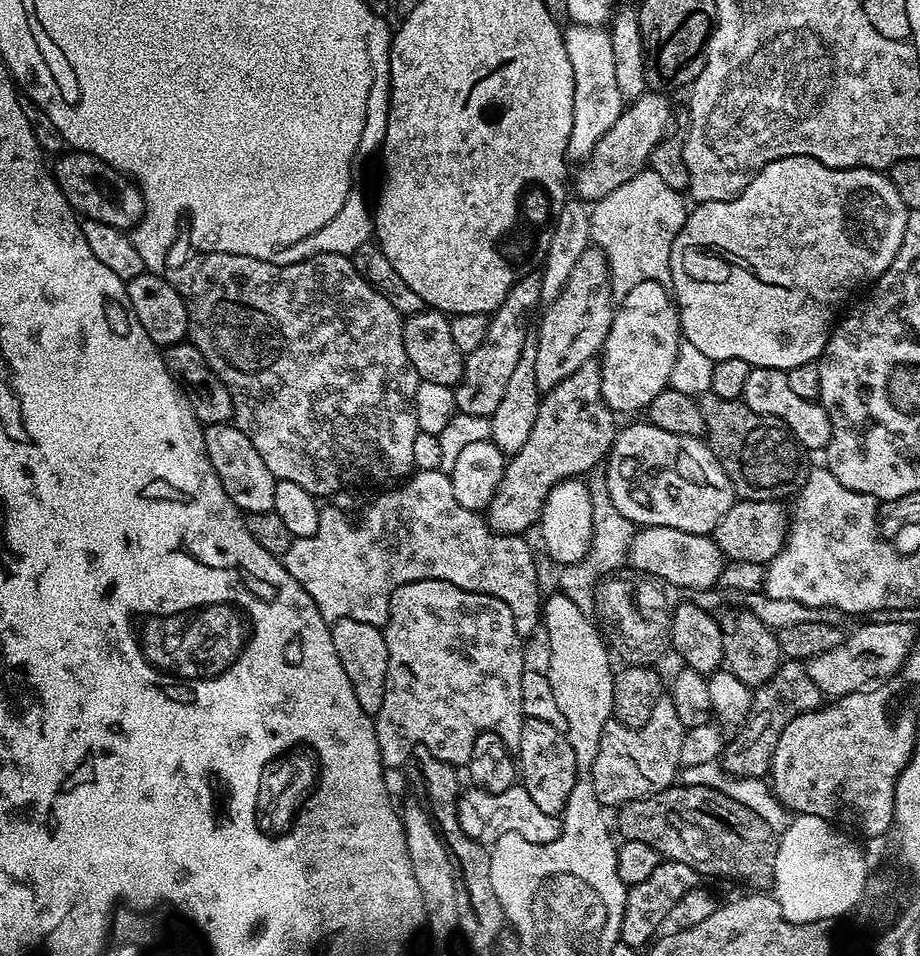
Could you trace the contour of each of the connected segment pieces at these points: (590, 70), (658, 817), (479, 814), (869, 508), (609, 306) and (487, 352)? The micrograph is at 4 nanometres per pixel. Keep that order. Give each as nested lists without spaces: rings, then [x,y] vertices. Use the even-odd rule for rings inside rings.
[[[573,23],[563,29],[566,54],[570,54],[570,66],[574,66],[574,122],[568,139],[568,156],[583,162],[598,146],[598,142],[618,122],[626,102],[618,90],[614,74],[614,46],[612,33],[600,26]]]
[[[677,783],[619,809],[620,832],[625,841],[646,842],[664,860],[682,862],[701,877],[726,876],[741,880],[752,890],[773,887],[779,839],[758,814],[710,786]]]
[[[475,786],[469,787],[469,789],[469,792],[467,789],[461,795],[460,801],[456,804],[458,806],[458,822],[470,838],[479,840],[481,844],[495,845],[497,838],[507,832],[518,834],[522,838],[526,838],[526,842],[535,844],[554,842],[554,838],[560,836],[561,821],[555,816],[546,814],[546,810],[538,810],[534,798],[530,798],[530,794],[522,786],[513,786],[510,790],[502,790],[502,794],[483,792],[482,789]]]
[[[827,467],[812,468],[808,480],[794,497],[796,505],[790,508],[790,531],[784,549],[767,565],[763,593],[774,599],[795,599],[807,607],[836,609],[841,614],[849,612],[860,616],[876,612],[876,604],[884,600],[884,584],[892,572],[888,560],[888,543],[880,533],[878,502],[873,496],[850,490],[834,478]]]
[[[589,246],[578,258],[566,286],[558,298],[543,309],[540,320],[540,336],[535,337],[538,358],[534,362],[541,393],[548,393],[587,360],[593,359],[603,349],[604,340],[612,325],[614,297],[612,273],[608,271],[608,257],[595,246]]]
[[[535,270],[519,281],[517,287],[510,290],[509,298],[501,302],[500,307],[491,313],[486,339],[482,342],[482,346],[467,353],[464,376],[454,389],[456,406],[461,413],[491,418],[494,410],[498,410],[502,394],[506,394],[510,374],[514,374],[514,366],[518,366],[518,358],[522,358],[522,350],[530,338],[528,323],[531,322],[532,315],[534,320],[542,304],[540,275],[541,273]]]

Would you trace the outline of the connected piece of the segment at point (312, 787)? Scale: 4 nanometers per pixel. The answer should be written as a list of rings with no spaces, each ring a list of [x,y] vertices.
[[[288,744],[288,748],[264,756],[254,814],[266,838],[292,836],[292,828],[296,828],[300,816],[304,816],[304,808],[308,808],[312,796],[320,792],[320,776],[324,776],[324,760],[320,760],[320,752],[316,752],[312,744]]]

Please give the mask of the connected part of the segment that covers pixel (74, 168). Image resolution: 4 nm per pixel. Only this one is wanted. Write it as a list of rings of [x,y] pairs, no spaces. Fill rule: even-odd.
[[[68,150],[60,158],[56,168],[54,164],[56,185],[62,190],[72,209],[84,220],[106,222],[106,226],[125,230],[131,230],[139,224],[144,217],[144,196],[128,177],[115,172],[106,162],[91,156],[89,152]]]

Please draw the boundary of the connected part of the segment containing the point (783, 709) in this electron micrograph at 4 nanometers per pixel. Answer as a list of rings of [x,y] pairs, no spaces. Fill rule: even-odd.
[[[785,659],[780,669],[765,684],[755,689],[752,698],[751,719],[744,732],[731,737],[730,743],[722,753],[722,767],[736,779],[754,778],[759,780],[769,775],[774,750],[778,750],[778,738],[782,738],[782,730],[794,722],[804,712],[815,712],[821,707],[822,694],[818,686],[814,686],[814,678],[810,678],[807,667],[799,660]]]

